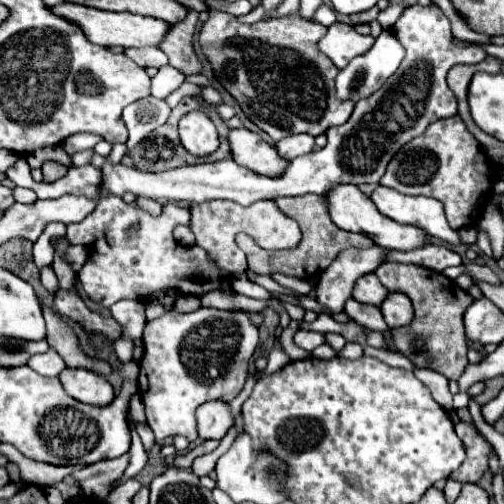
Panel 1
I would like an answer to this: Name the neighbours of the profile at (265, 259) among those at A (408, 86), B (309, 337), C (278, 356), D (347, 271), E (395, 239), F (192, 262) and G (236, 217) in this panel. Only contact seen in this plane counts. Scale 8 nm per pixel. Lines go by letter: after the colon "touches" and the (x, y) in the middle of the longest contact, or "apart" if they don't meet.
A: touches (299, 194)
B: apart
C: apart
D: touches (338, 254)
E: touches (334, 222)
F: apart
G: touches (269, 249)

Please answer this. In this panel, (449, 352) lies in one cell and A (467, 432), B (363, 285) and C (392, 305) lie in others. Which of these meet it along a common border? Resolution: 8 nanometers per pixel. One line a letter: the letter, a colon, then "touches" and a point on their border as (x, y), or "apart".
A: apart
B: touches (381, 282)
C: touches (412, 307)

